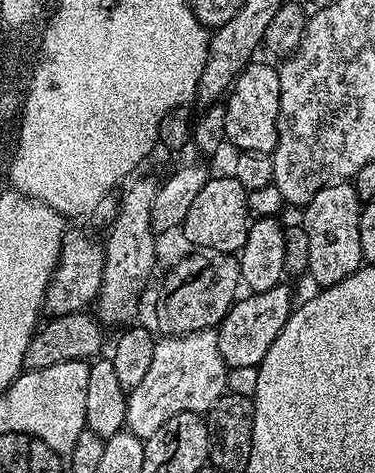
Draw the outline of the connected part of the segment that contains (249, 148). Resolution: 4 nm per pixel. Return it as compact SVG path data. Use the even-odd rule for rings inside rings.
M247 64L232 83L224 104L224 138L241 153L271 154L278 142L278 110L280 109L280 73L268 64Z

